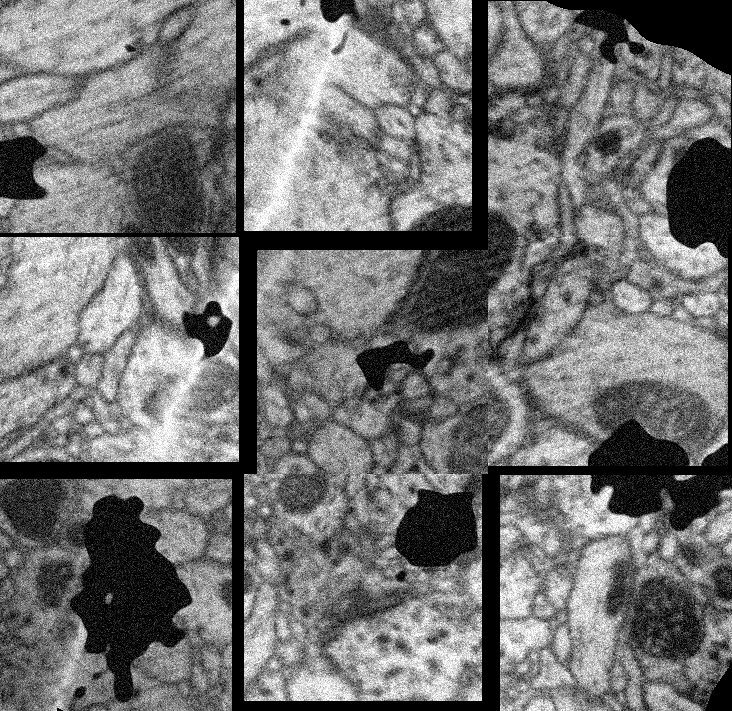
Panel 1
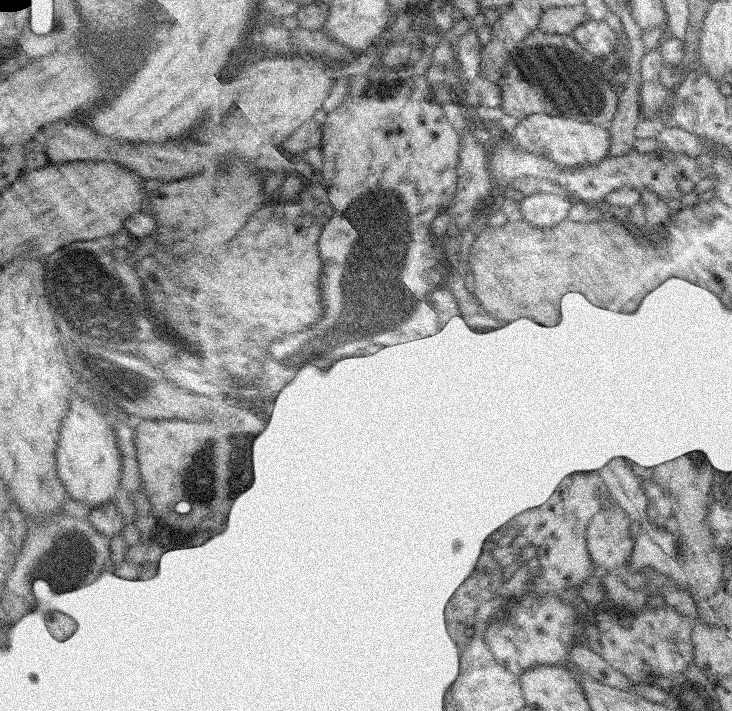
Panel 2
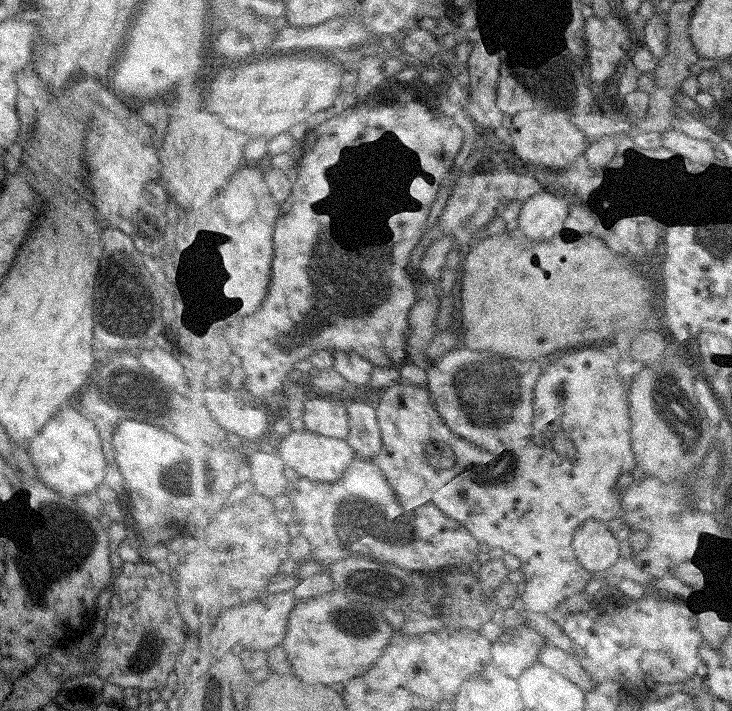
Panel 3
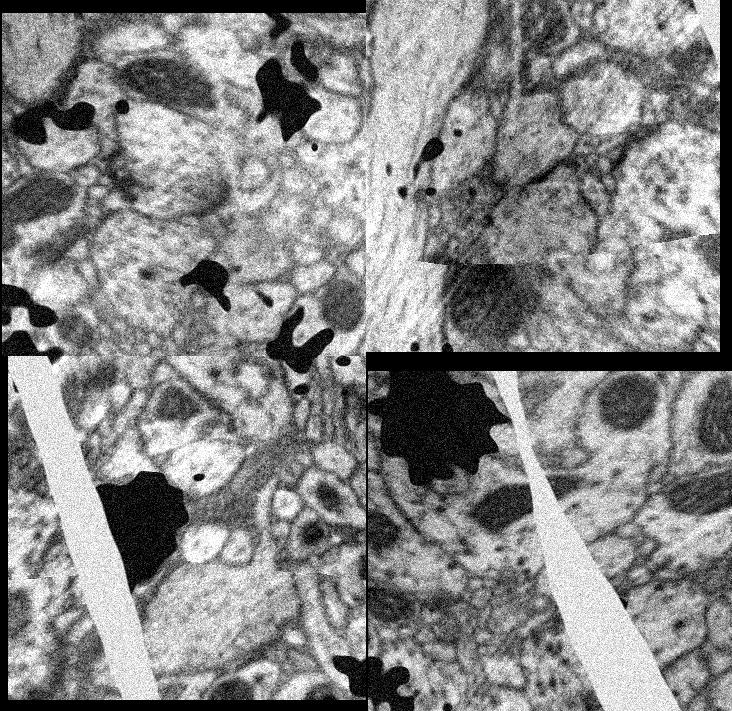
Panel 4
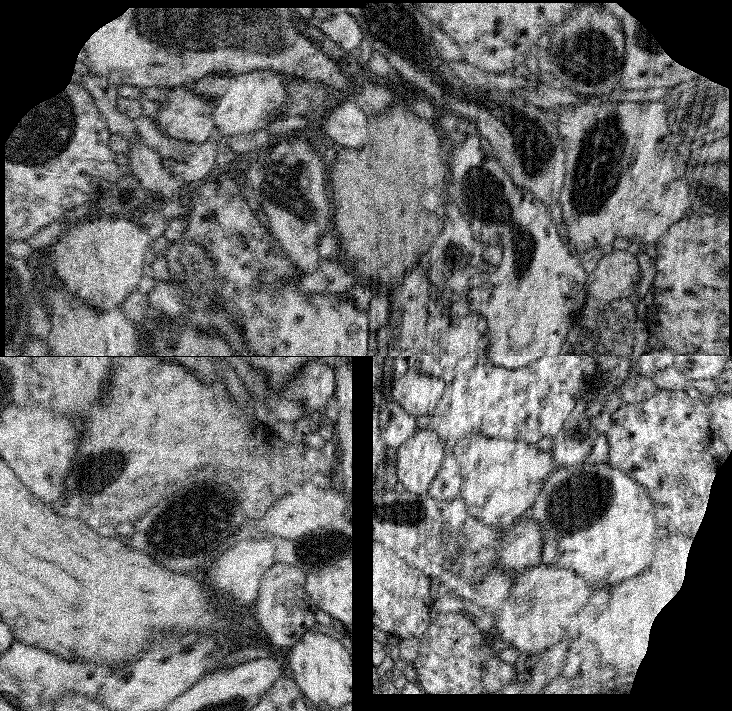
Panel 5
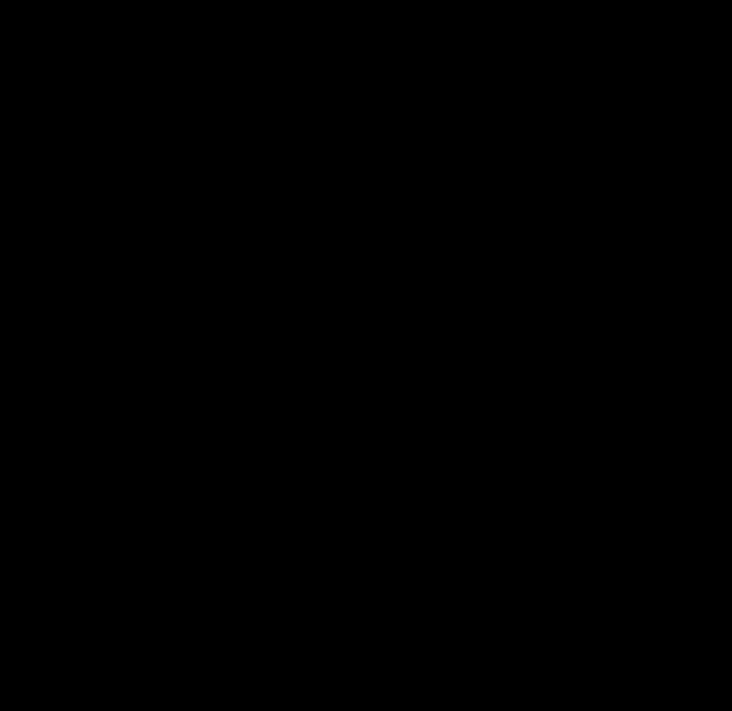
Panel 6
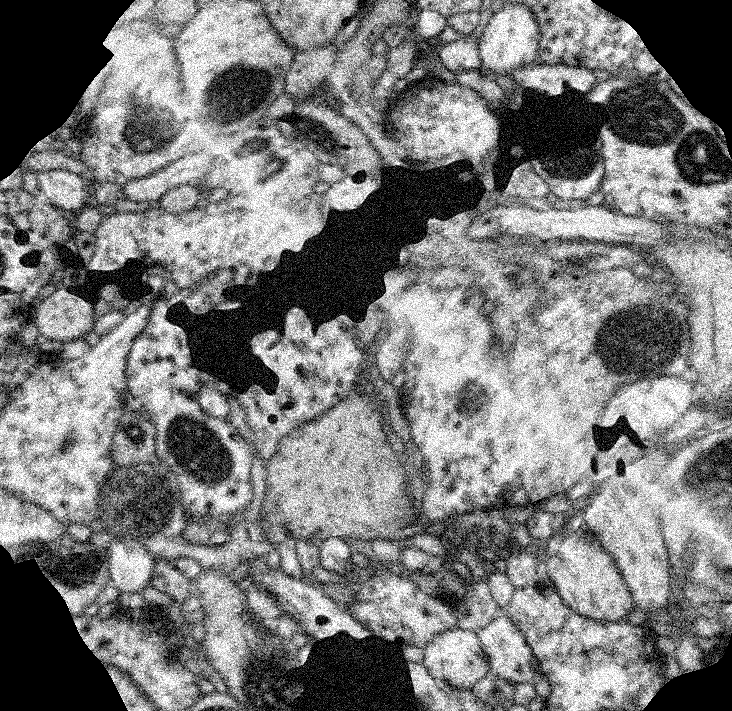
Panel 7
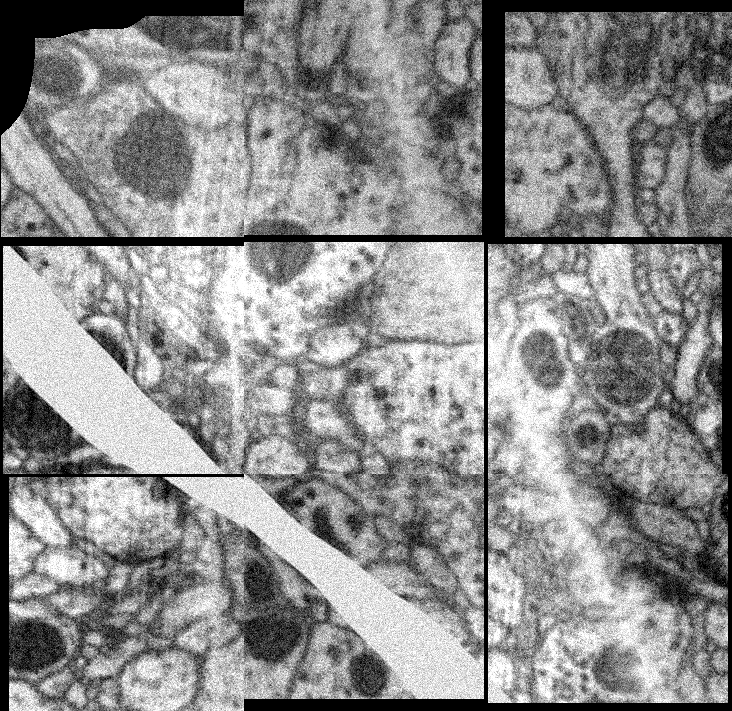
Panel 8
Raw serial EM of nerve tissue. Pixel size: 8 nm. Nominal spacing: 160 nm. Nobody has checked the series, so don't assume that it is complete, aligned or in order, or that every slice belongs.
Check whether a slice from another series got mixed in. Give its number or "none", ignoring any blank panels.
none

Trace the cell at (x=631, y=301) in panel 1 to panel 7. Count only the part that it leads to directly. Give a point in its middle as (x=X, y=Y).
(x=334, y=555)

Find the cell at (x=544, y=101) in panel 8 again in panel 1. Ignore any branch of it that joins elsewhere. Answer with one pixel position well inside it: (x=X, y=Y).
(x=692, y=253)

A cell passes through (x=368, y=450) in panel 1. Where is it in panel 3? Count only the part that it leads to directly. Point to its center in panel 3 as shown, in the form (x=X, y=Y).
(x=312, y=456)

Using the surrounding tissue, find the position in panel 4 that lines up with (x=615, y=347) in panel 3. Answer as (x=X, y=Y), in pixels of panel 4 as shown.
(x=293, y=662)

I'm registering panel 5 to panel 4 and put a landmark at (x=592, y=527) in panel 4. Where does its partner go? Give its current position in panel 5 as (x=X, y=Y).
(x=575, y=269)

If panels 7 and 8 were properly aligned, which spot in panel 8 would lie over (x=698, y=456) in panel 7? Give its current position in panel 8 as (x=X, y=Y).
(x=206, y=49)

